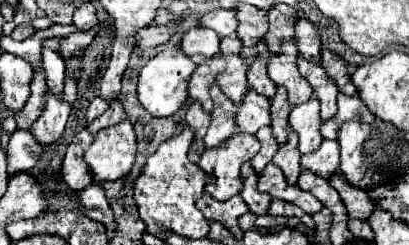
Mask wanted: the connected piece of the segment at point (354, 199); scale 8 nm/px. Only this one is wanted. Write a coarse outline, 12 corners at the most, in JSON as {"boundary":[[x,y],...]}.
{"boundary":[[333,175],[331,187],[341,195],[351,219],[369,219],[367,191]]}

